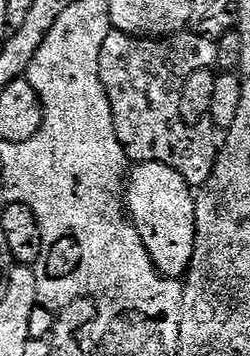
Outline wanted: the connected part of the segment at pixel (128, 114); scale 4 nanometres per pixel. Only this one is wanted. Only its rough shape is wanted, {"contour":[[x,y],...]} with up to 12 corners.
{"contour":[[111,32],[99,80],[130,163],[198,183],[215,127],[179,116],[187,76],[216,67],[192,32]]}

